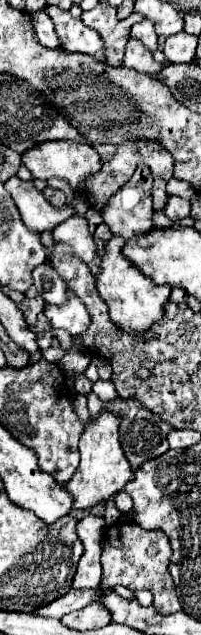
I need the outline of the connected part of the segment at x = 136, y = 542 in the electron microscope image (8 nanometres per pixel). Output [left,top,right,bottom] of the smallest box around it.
[99,519,181,615]

